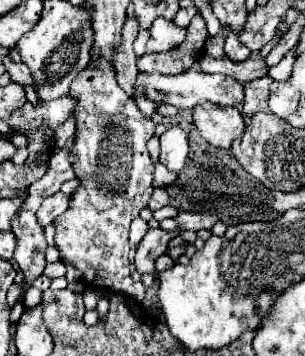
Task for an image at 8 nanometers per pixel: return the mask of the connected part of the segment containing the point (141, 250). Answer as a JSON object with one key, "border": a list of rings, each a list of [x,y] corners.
{"border":[[[149,228],[149,232],[143,236],[139,248],[137,248],[137,254],[135,254],[135,266],[139,268],[139,272],[149,272],[153,274],[155,272],[155,260],[165,254],[167,250],[167,244],[171,238],[179,236],[181,234],[181,228],[175,228],[175,230],[153,230]]]}

